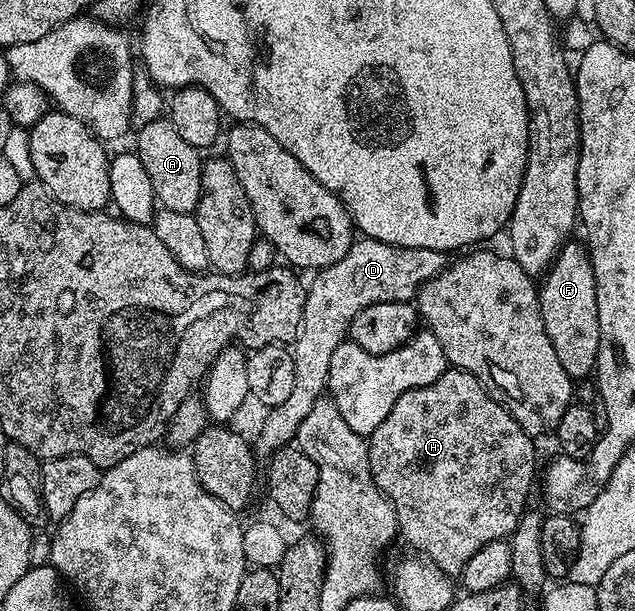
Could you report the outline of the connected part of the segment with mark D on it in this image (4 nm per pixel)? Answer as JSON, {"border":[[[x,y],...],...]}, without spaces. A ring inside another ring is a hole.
{"border":[[[363,237],[362,239],[352,240],[349,251],[345,251],[345,255],[341,259],[337,259],[337,263],[333,263],[329,267],[318,270],[314,274],[315,277],[306,286],[307,298],[305,299],[305,311],[301,315],[301,327],[299,328],[299,334],[294,339],[293,344],[290,346],[291,358],[293,359],[293,392],[289,395],[289,399],[285,399],[285,403],[276,405],[266,410],[267,418],[263,421],[263,426],[259,429],[259,445],[257,441],[257,449],[260,454],[270,455],[275,450],[282,447],[282,445],[290,445],[296,440],[299,428],[301,427],[301,419],[305,419],[305,415],[309,415],[309,411],[313,411],[313,403],[318,397],[324,396],[327,380],[329,379],[329,362],[333,360],[333,351],[337,351],[337,347],[342,341],[348,340],[351,332],[351,324],[353,323],[353,315],[357,315],[357,311],[361,311],[365,307],[369,307],[373,303],[393,303],[394,301],[411,301],[412,298],[418,294],[419,288],[424,285],[425,282],[431,281],[435,276],[445,268],[444,254],[433,251],[432,249],[426,249],[425,247],[397,247],[396,245],[390,245],[389,243],[381,243],[375,241],[372,237]]]}

